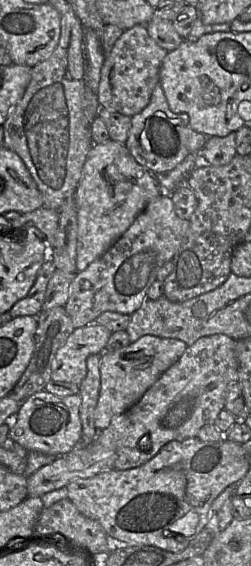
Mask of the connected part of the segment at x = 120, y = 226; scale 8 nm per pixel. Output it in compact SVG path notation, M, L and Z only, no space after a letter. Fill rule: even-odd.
M110 139L101 144L93 144L75 192L77 271L85 270L101 257L162 192L155 174L137 163L125 144Z

